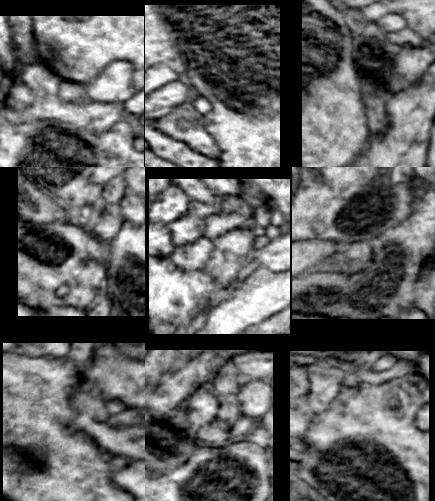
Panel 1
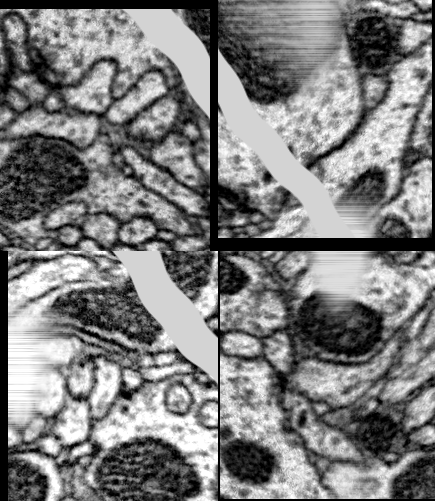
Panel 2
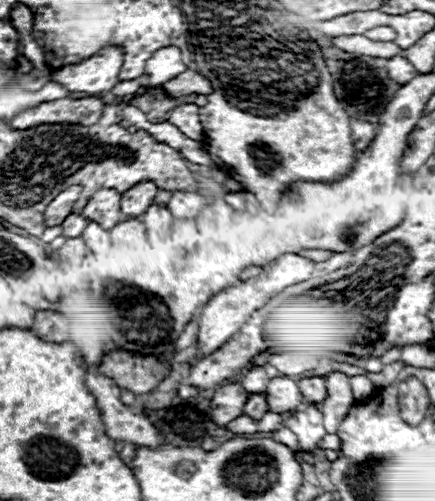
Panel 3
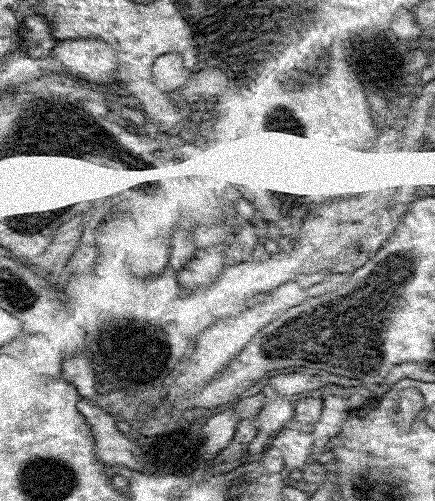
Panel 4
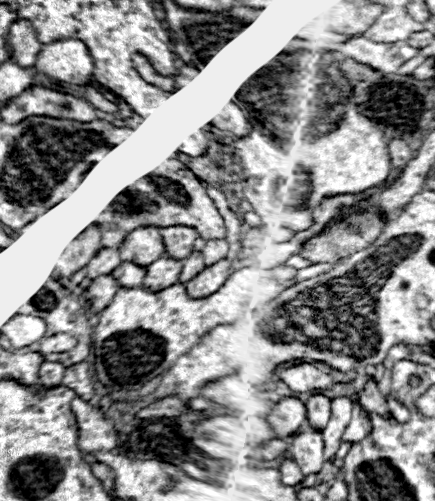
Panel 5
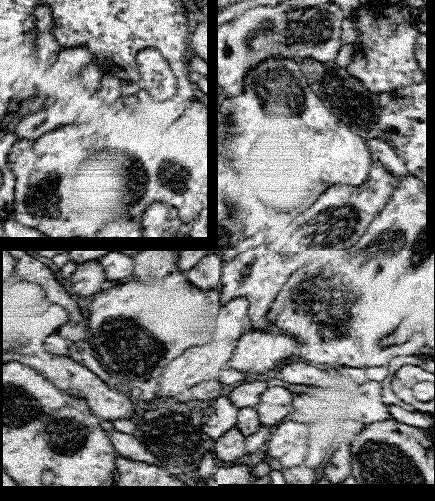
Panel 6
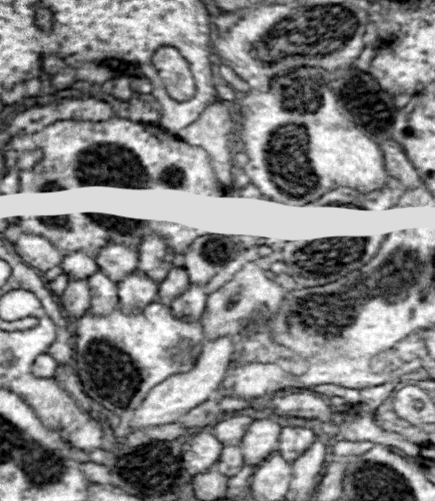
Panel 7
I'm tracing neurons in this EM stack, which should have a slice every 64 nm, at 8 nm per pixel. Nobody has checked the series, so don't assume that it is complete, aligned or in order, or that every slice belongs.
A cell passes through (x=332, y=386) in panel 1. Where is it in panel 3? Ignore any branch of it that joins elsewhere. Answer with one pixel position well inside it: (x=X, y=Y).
(x=340, y=397)

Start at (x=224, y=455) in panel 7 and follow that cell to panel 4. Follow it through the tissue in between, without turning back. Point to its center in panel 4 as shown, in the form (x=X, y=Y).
(x=247, y=432)

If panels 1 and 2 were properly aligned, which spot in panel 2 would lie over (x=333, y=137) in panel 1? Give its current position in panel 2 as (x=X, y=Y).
(x=323, y=116)

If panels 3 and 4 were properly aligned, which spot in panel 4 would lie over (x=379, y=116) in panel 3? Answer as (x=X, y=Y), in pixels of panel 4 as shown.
(x=391, y=82)

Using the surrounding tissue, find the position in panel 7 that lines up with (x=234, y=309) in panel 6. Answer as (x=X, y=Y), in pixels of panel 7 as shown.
(x=223, y=334)

